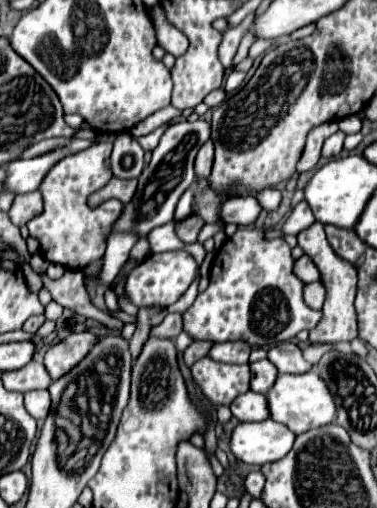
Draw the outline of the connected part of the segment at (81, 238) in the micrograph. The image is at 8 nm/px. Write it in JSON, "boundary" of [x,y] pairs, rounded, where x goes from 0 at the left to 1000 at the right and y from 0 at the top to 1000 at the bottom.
{"boundary":[[[260,280],[239,287],[239,295],[223,295],[218,303],[154,319],[154,327],[143,327],[111,354],[106,378],[117,386],[117,417],[111,425],[85,429],[74,453],[80,465],[101,469],[111,500],[127,516],[212,531],[276,504],[286,461],[297,457],[302,437],[318,429],[329,402],[297,390],[244,413],[233,409],[228,394],[244,378],[265,374],[292,358],[297,335],[281,327],[281,315],[292,311],[297,291],[300,283],[292,280]]]}

